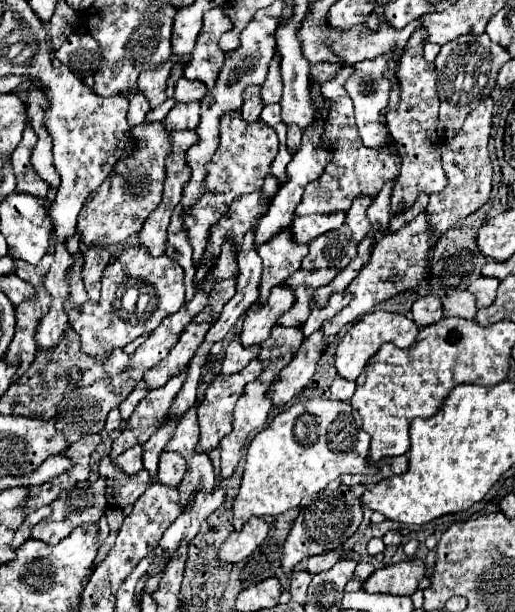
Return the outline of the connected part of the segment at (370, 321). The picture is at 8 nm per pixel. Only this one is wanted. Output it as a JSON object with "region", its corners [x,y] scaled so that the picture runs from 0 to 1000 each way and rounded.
{"region":[[[726,508],[707,515],[695,528],[683,531],[683,538],[668,547],[668,554],[660,557],[656,570],[652,570],[652,606],[660,616],[676,619],[676,623],[691,623],[695,613],[703,609],[707,596],[715,593],[715,587],[738,570],[742,560],[765,560],[777,570],[792,570],[800,567],[800,560],[808,557],[812,547],[812,531],[804,531],[804,525],[788,521],[784,515],[773,511],[750,511],[750,508]]]}

